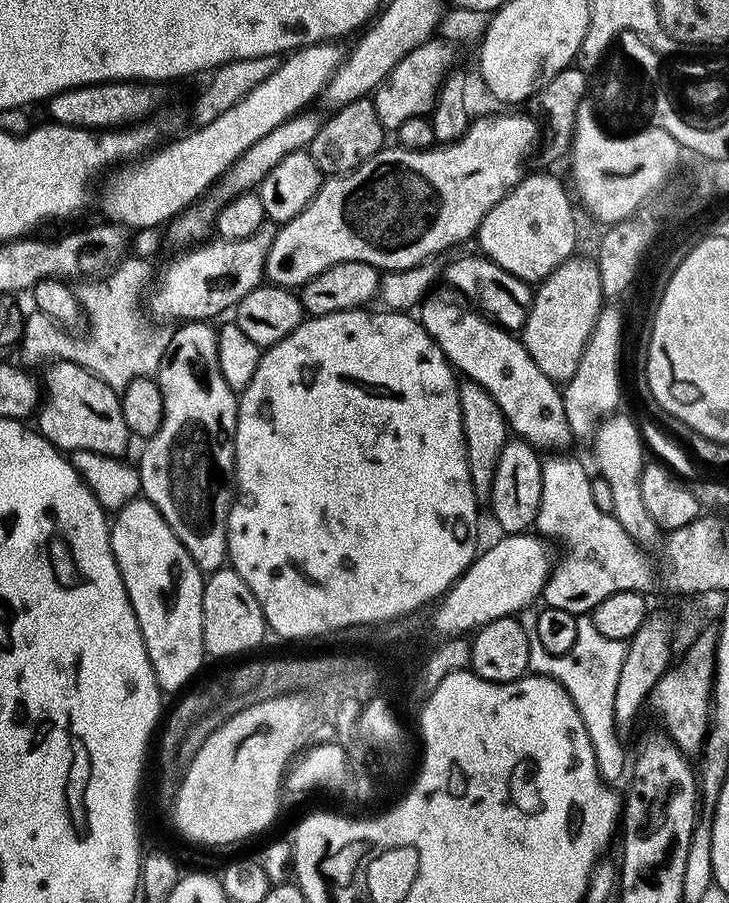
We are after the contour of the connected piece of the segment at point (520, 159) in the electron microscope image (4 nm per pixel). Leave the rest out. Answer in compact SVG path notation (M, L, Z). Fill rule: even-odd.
M497 114L491 116L482 116L480 119L473 119L465 130L464 136L458 138L455 143L447 146L433 146L434 148L391 148L385 146L381 148L374 158L362 162L353 172L347 172L344 176L334 176L325 179L321 183L318 194L309 204L303 208L293 220L287 220L279 225L276 230L276 237L268 254L268 260L265 262L264 275L277 288L287 288L289 290L299 289L310 278L322 274L330 266L334 266L343 260L353 260L354 262L366 262L373 264L375 268L383 270L385 273L404 271L407 268L418 266L424 260L435 257L439 252L447 252L455 244L461 243L466 239L475 237L480 231L482 218L501 200L506 192L520 183L525 175L524 163L528 160L528 155L532 152L532 147L536 144L536 124L528 116L504 116Z

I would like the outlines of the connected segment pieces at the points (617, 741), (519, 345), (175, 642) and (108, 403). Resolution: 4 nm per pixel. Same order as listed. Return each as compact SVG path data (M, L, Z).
M524 609L517 615L517 620L526 633L529 647L528 672L537 676L550 677L567 690L590 736L591 746L594 748L595 764L598 766L601 779L611 784L617 783L616 780L621 778L623 772L625 775L628 768L624 750L626 746L617 735L614 720L614 695L619 675L622 672L622 663L625 661L627 643L603 636L594 626L591 615L585 614L576 617L578 635L570 652L564 655L554 655L543 649L542 642L539 641L535 609Z
M427 297L418 308L420 324L423 325L438 347L443 350L443 354L447 357L449 363L461 375L483 386L498 402L509 429L540 450L550 447L552 447L552 450L562 450L565 449L562 447L570 442L573 443L574 437L570 431L568 420L566 420L563 393L557 383L540 370L521 339L507 329L488 320L487 317L477 311L471 310L472 312L470 312L454 302L432 297Z
M134 499L115 516L110 524L112 553L134 606L156 680L165 693L179 693L183 684L193 683L192 675L206 661L202 618L205 577L149 500Z
M58 360L44 369L42 399L34 416L40 435L65 454L90 450L94 454L123 457L128 451L130 433L126 418L122 418L121 393L72 361Z

